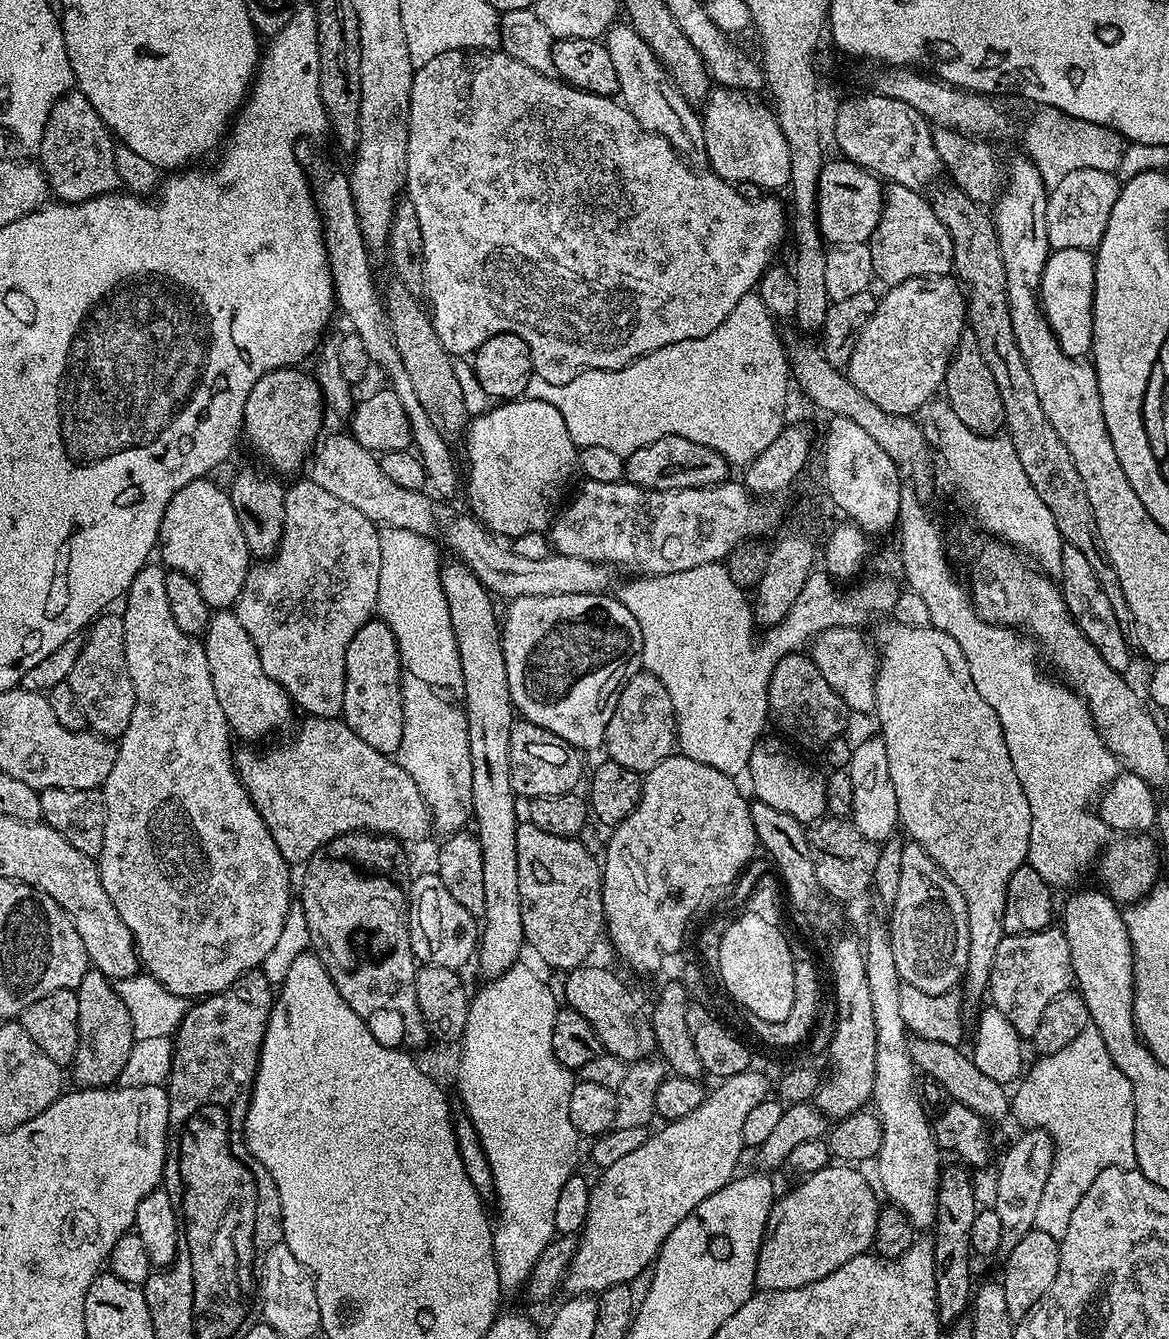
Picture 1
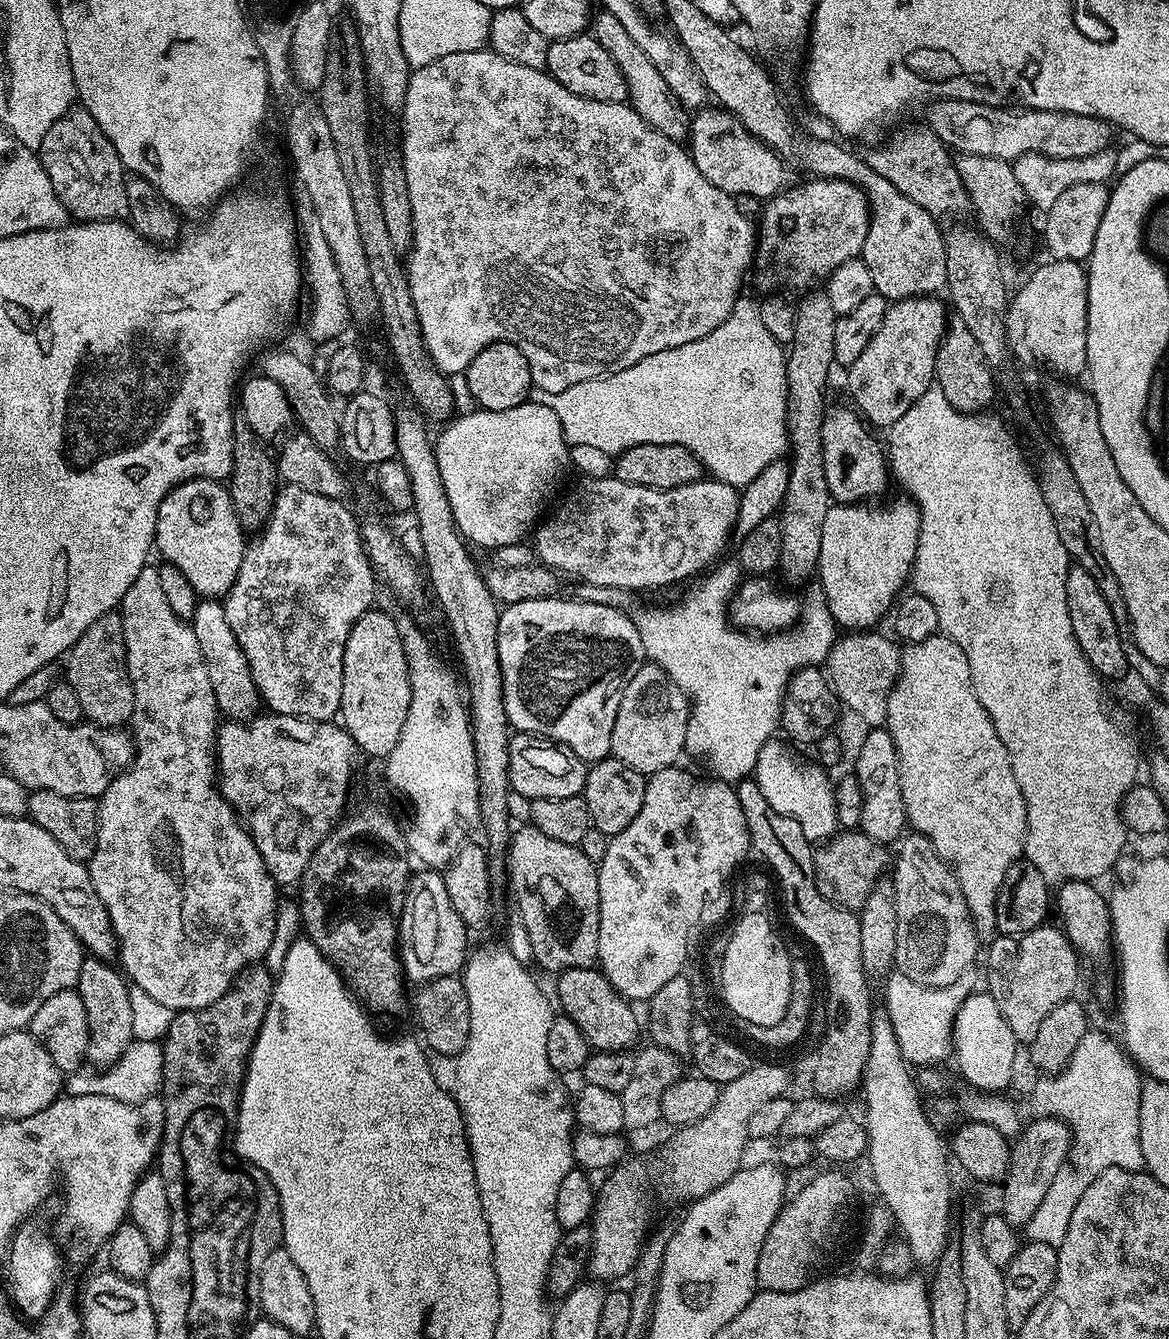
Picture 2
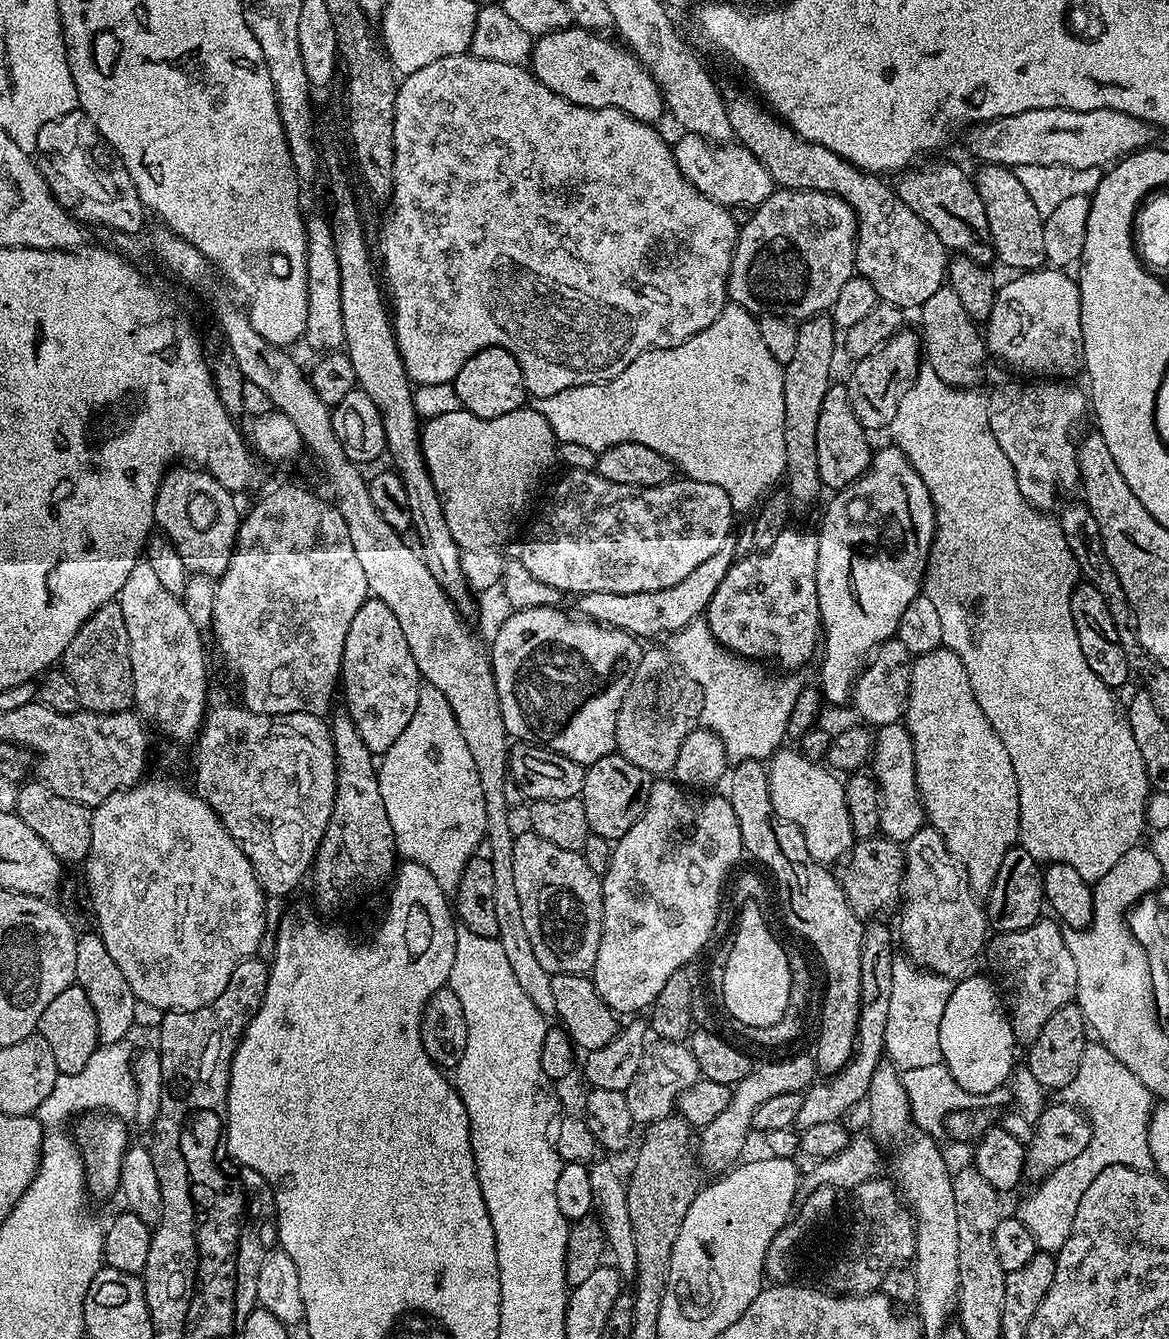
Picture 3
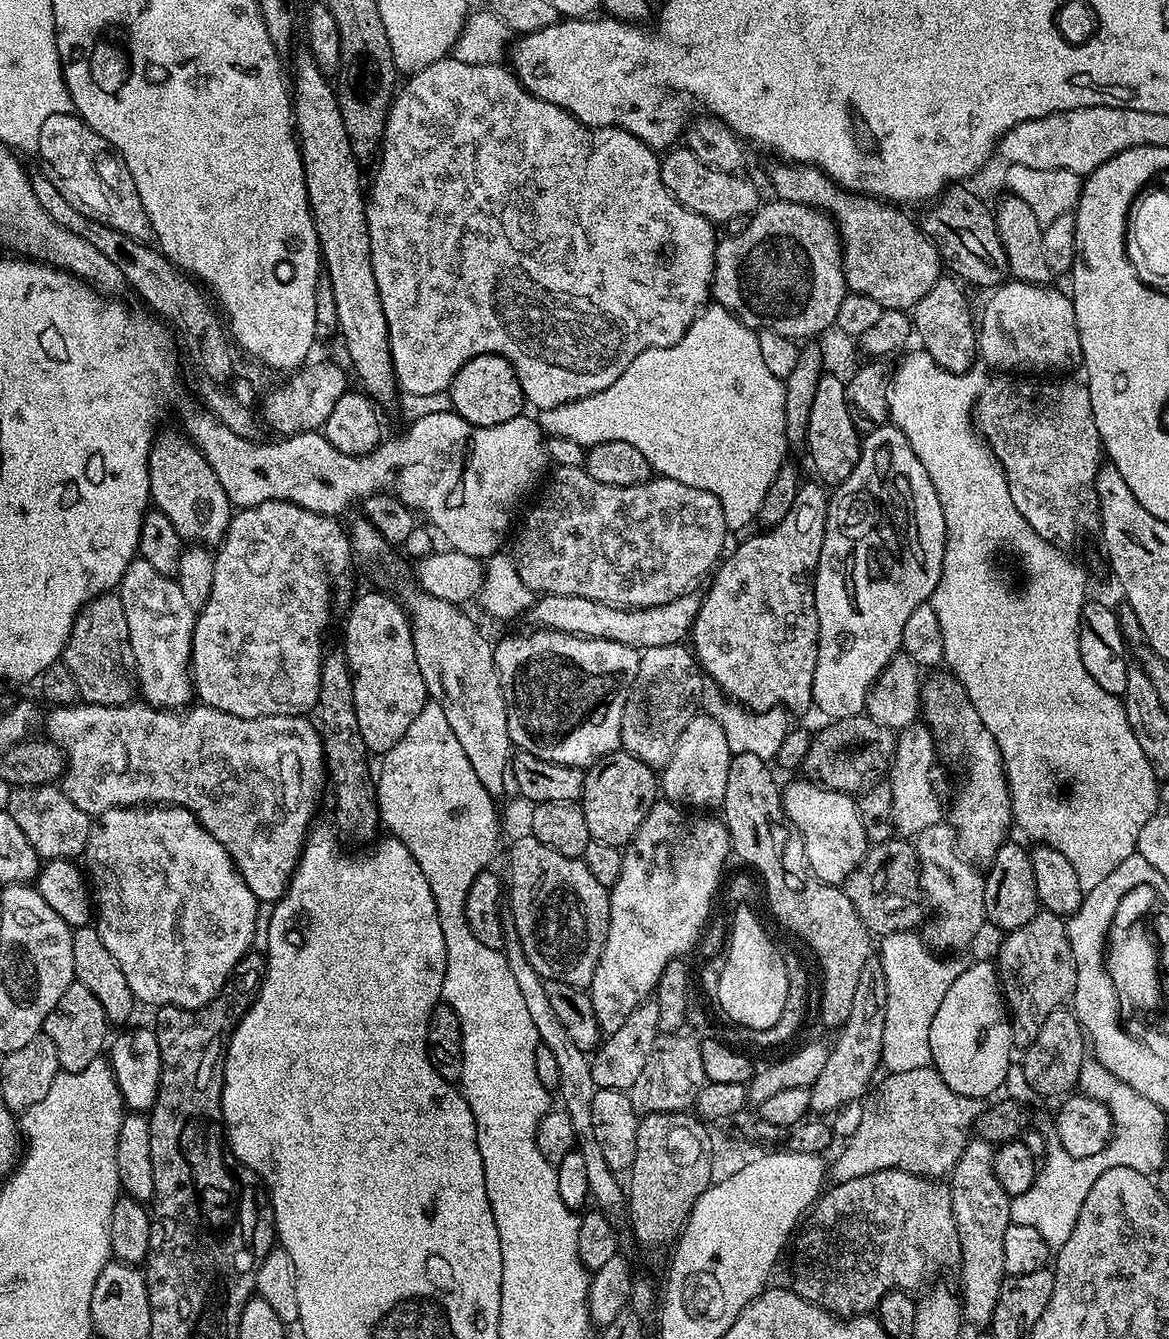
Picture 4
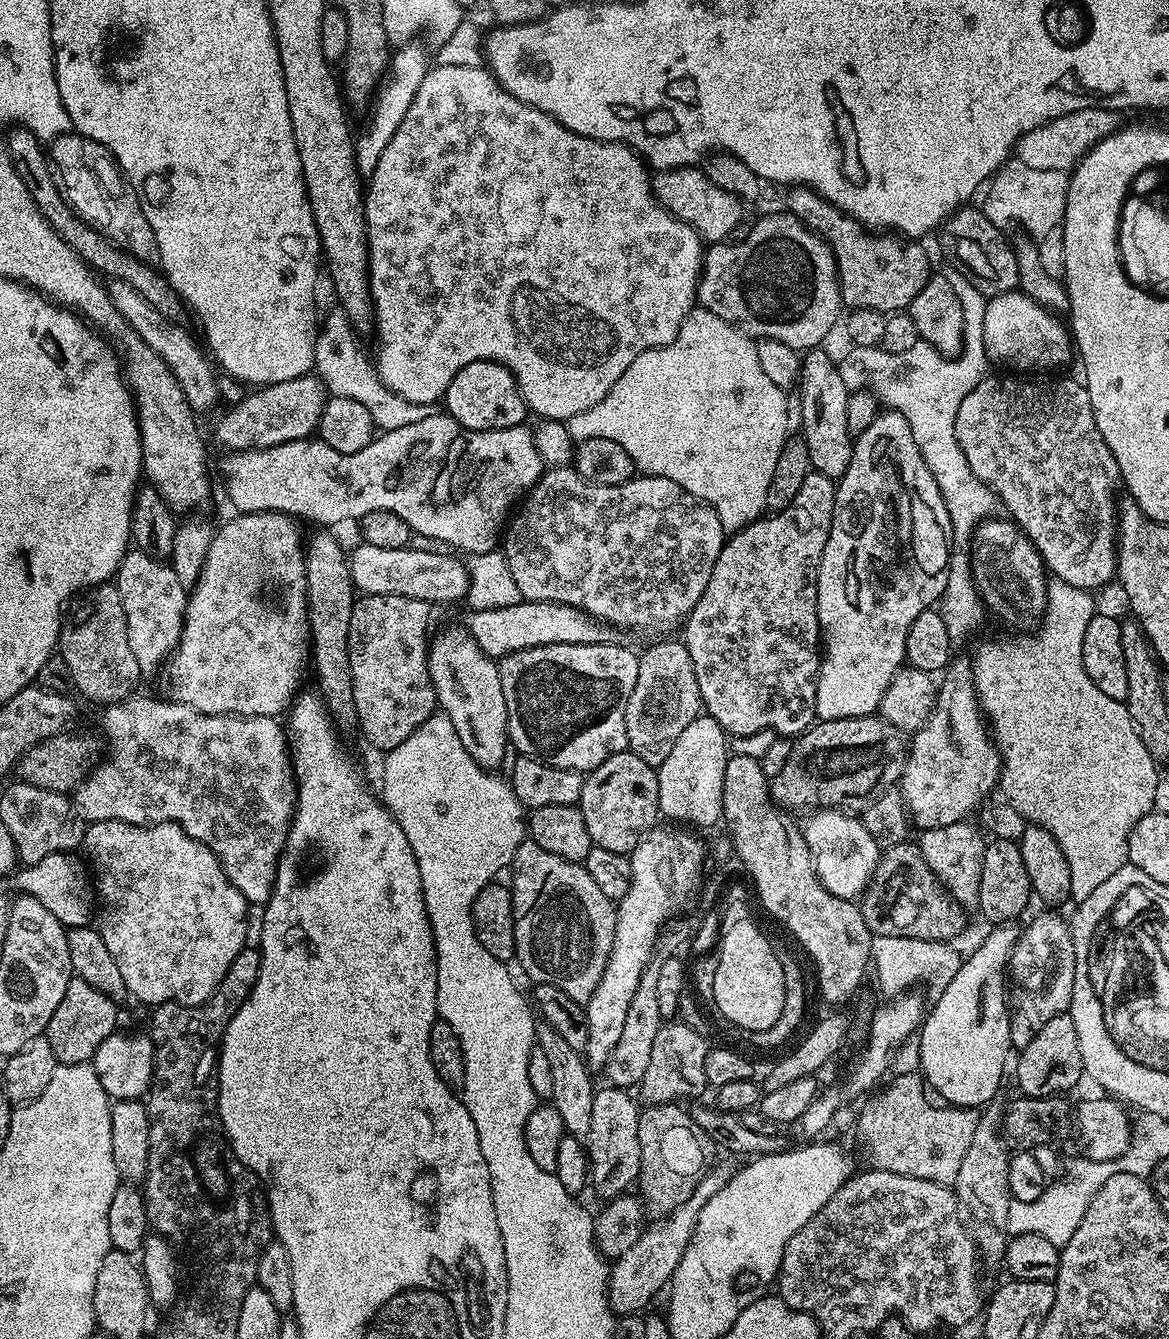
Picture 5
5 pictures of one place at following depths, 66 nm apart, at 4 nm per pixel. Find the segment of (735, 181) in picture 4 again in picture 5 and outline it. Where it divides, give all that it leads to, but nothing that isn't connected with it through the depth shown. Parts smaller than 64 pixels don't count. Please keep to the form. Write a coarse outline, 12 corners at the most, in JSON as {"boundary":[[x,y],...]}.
{"boundary":[[697,167],[651,177],[652,195],[705,242],[740,224],[745,201]]}

